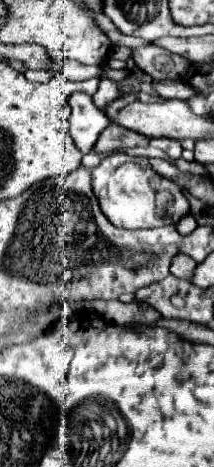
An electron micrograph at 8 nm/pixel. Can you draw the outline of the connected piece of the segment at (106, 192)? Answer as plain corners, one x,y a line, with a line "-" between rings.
116,152
108,158
104,158
94,170
92,170
92,190
100,202
102,212
106,218
118,226
134,230
138,228
137,218
141,218
141,228
157,228
166,224
178,222
184,214
190,212
188,198
182,194
182,188
176,182
170,182
168,178
158,176
156,172
150,172
148,158
134,158
122,152

